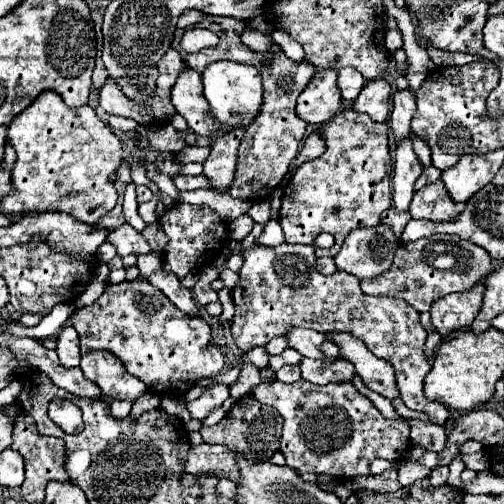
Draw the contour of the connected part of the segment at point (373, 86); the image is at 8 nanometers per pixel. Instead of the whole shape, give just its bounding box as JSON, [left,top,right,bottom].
[352,79,390,121]

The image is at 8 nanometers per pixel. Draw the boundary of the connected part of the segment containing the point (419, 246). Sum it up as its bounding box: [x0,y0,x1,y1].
[360,235,492,313]

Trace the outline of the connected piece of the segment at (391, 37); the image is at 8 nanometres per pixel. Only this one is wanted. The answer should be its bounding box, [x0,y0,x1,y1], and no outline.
[386,29,402,53]

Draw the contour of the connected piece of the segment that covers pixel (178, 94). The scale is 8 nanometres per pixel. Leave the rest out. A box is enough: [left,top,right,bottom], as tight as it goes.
[172,69,218,137]

